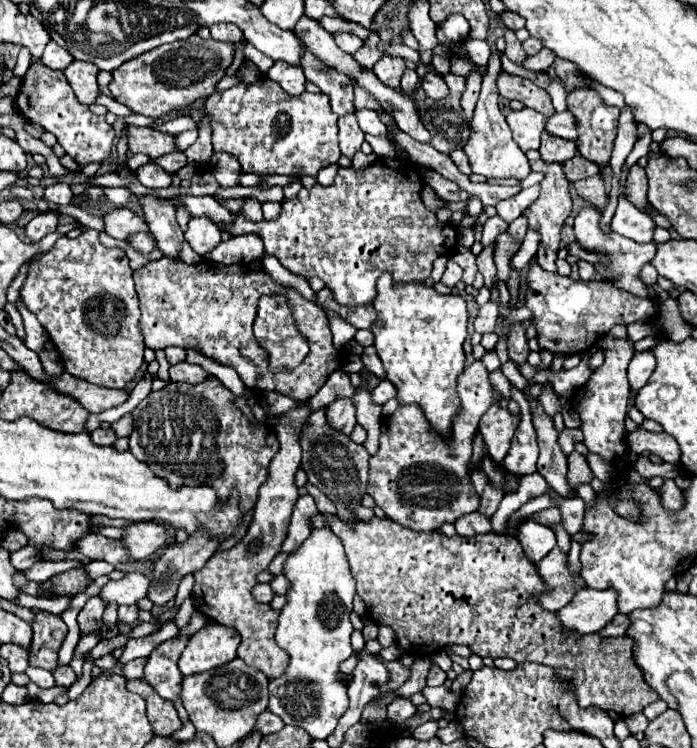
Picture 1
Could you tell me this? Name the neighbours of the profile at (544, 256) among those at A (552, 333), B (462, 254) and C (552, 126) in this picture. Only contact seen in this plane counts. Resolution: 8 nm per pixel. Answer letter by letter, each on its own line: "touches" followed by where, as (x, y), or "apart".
A: touches (542, 267)
B: apart
C: apart

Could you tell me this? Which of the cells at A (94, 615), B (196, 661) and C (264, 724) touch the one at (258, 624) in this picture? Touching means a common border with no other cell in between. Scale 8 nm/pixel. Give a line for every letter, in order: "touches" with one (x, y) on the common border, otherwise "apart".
A: apart
B: touches (234, 629)
C: apart

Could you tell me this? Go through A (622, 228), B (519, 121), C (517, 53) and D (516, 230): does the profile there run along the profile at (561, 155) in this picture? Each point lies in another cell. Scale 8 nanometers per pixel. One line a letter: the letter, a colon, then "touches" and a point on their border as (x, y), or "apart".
A: apart
B: touches (539, 139)
C: apart
D: apart

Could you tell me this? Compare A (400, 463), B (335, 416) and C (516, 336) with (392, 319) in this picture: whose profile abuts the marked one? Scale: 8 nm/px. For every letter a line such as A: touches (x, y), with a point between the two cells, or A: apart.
A: touches (451, 419)
B: apart
C: apart

